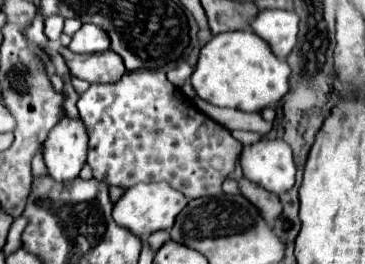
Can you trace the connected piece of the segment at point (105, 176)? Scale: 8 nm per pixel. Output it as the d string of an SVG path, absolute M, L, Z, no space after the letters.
M163 69L126 71L117 83L91 85L79 97L77 109L89 135L87 163L93 169L93 179L109 187L117 185L129 189L141 181L167 181L171 187L185 193L187 199L211 197L221 193L221 183L235 169L235 161L243 149L243 145L231 137L223 125L215 123L205 113L199 113L197 107L193 111L191 99L183 97L181 91L177 103L177 87L171 85Z

